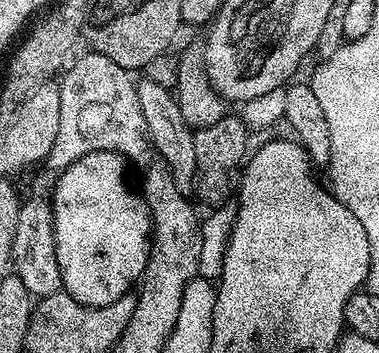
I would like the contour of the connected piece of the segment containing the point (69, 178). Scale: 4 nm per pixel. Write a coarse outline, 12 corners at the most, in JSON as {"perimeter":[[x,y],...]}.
{"perimeter":[[120,152],[51,189],[60,287],[98,308],[130,295],[151,217]]}

